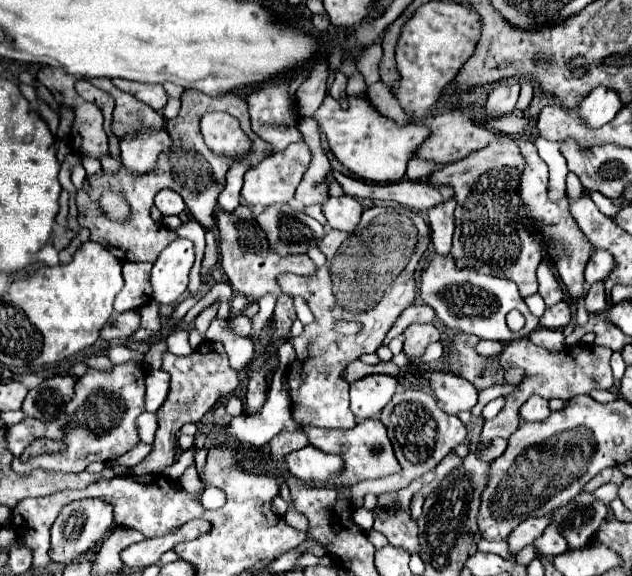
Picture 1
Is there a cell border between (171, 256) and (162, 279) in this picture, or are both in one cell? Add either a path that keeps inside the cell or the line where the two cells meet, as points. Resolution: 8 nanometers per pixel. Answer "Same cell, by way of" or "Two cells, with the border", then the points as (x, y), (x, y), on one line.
Same cell, by way of (169, 268)

